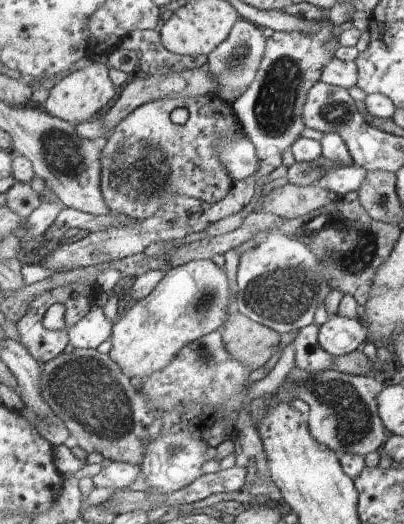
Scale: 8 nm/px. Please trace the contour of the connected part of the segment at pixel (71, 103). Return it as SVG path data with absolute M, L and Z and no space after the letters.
M93 62L66 76L59 84L53 84L51 95L44 104L44 108L53 116L65 119L77 126L89 123L89 120L93 120L97 114L107 110L115 102L117 94L119 94L119 90L117 90L115 82L111 80L109 68L104 64Z

